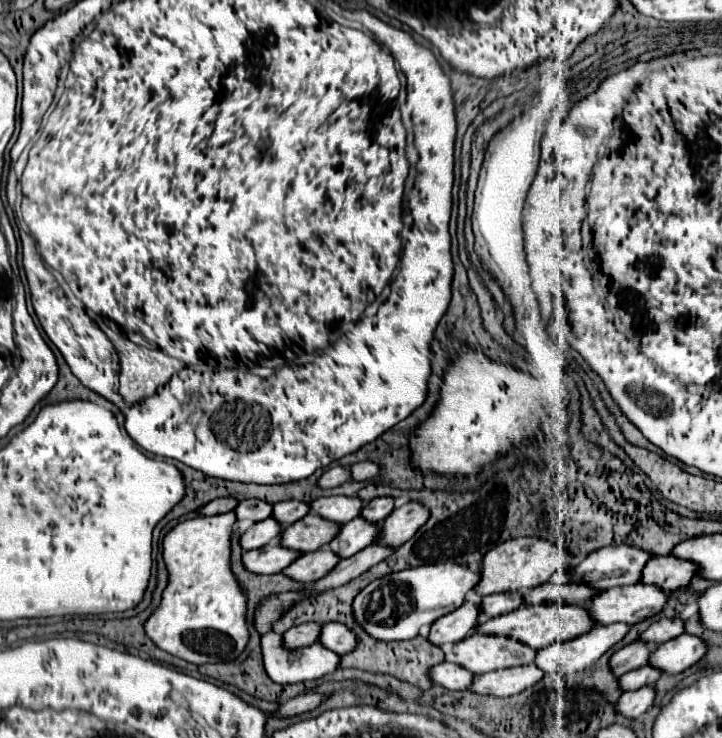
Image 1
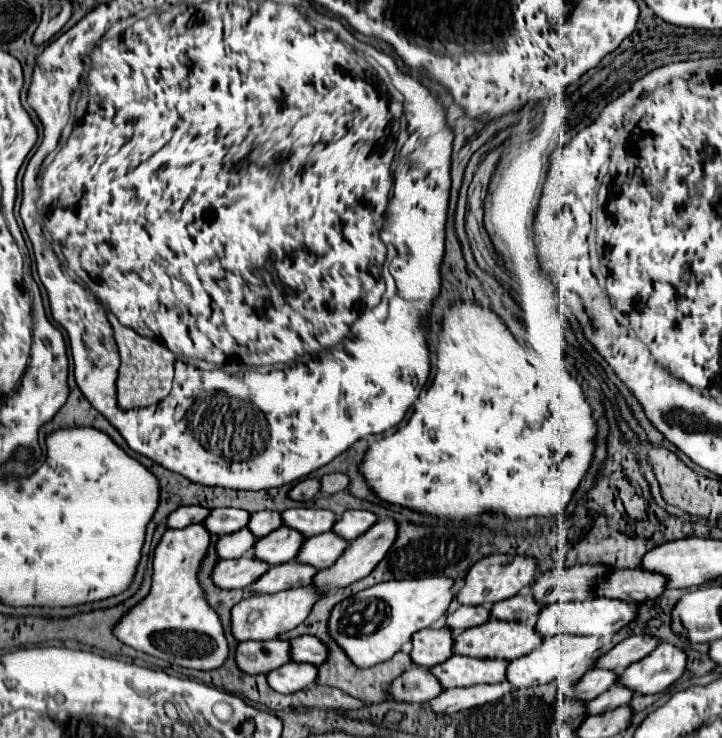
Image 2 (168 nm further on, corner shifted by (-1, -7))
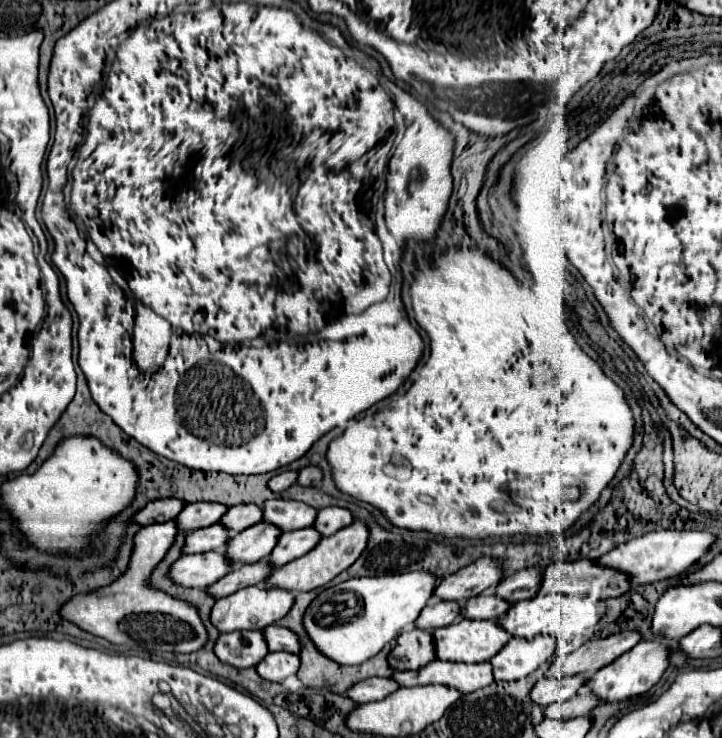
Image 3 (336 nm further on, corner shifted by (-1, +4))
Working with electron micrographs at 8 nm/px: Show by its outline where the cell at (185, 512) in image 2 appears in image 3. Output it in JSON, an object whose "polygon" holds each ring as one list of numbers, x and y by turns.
{"polygon":[[176,498,152,500,140,512,136,512,132,516,132,522,140,524,140,526,148,526,148,524,156,524,156,522,168,522,168,520,174,520,182,508,184,508,184,502,176,500]]}

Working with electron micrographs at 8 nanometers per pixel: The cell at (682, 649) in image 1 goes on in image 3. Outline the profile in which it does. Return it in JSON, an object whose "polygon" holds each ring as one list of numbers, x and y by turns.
{"polygon":[[638,642,632,650,616,658,612,664,600,668,594,676,588,678,588,684,584,684,590,692,594,692,600,702,620,702,634,696,640,696,648,692,662,676,662,672,668,668,668,648,658,642]]}

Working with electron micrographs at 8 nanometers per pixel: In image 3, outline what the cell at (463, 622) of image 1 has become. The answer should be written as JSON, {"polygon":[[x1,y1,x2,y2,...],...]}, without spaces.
{"polygon":[[412,628,402,632,396,638,396,646,392,648,388,656,388,664,392,670,416,670,422,668,424,664,432,662,434,648,432,648,432,636,430,632]]}

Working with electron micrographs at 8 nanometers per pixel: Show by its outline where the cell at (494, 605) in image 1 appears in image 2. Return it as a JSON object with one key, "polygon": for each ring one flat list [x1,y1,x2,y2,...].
{"polygon":[[462,605,462,607,458,607,454,613,448,615,446,625,448,625,452,631,460,633,460,631,464,631,464,629,470,629,470,627,476,627,476,625,486,623,486,621,488,621,488,611,490,611,490,609,484,607,484,605,478,605,478,607,466,607,466,605]]}

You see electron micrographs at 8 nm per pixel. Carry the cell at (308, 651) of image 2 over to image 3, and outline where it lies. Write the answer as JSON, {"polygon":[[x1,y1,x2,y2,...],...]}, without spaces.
{"polygon":[[272,624,272,626,264,628,262,632,264,632,264,640,266,640,270,652,278,652,278,650,292,652,292,654,300,652,298,636,294,632,290,632,288,628,280,628,280,626]]}

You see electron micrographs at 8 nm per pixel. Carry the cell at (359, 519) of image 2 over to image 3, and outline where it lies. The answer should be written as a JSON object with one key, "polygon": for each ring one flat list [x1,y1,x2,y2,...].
{"polygon":[[328,506,318,510,316,522,312,524,322,536,332,536,336,534,340,528,352,524,352,512,346,508,338,508,338,506]]}

